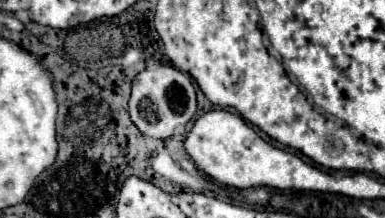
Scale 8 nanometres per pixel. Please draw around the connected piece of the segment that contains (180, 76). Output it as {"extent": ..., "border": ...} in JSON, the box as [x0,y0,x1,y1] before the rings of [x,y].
{"extent":[128,65,196,139],"border":[[[156,65],[136,75],[132,81],[132,95],[128,101],[128,113],[140,133],[154,139],[168,139],[178,127],[184,127],[196,113],[196,89],[190,75],[176,67]]]}

